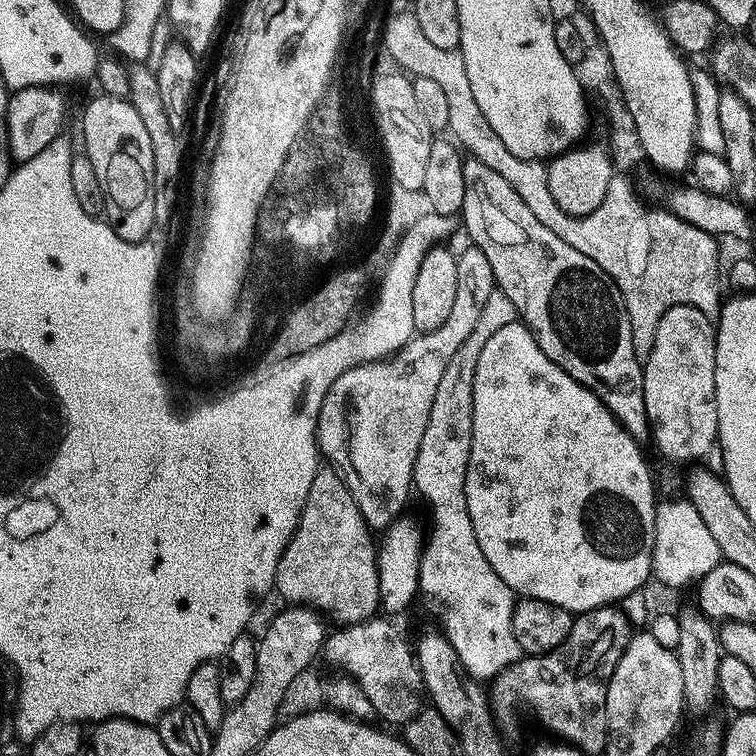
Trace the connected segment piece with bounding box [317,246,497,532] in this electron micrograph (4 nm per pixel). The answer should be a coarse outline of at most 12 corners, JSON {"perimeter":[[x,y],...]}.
{"perimeter":[[480,248],[440,330],[347,371],[321,455],[374,532],[414,494],[450,360],[497,291]]}

